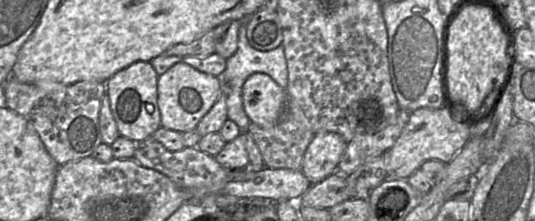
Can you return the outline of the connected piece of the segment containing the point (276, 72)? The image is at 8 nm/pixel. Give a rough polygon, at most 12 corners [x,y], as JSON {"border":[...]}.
{"border":[[246,25],[220,78],[227,118],[246,130],[242,86],[253,73],[269,75],[284,90],[288,83],[283,46],[253,48]]}

